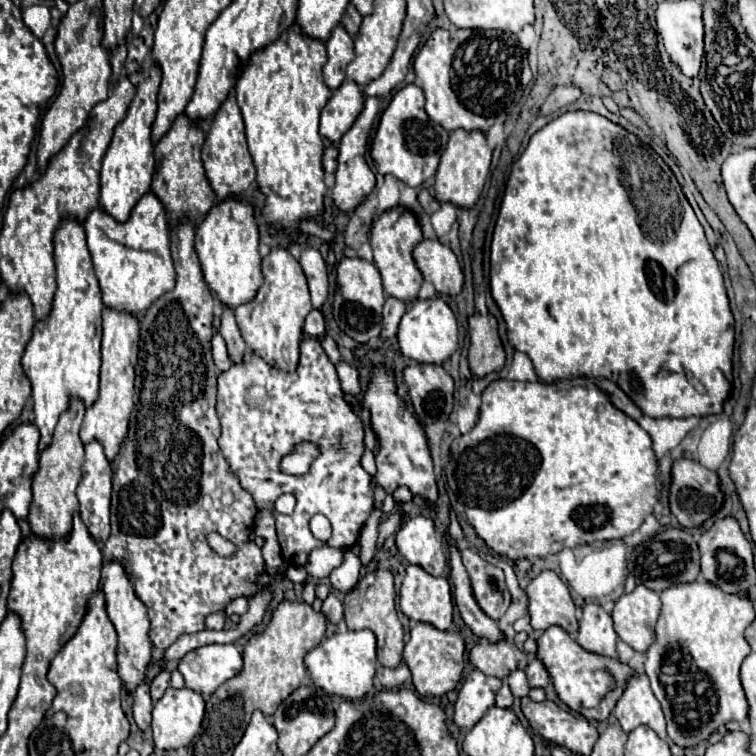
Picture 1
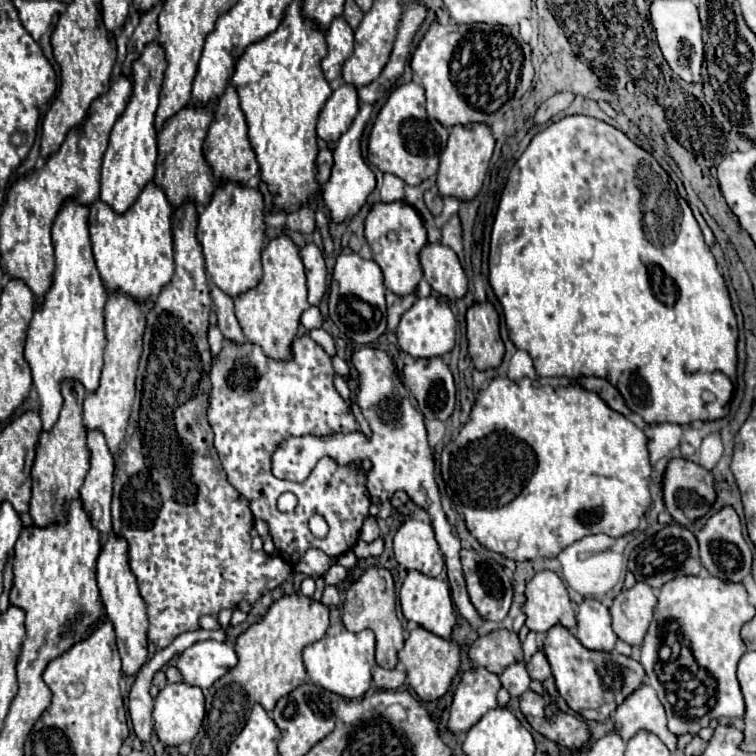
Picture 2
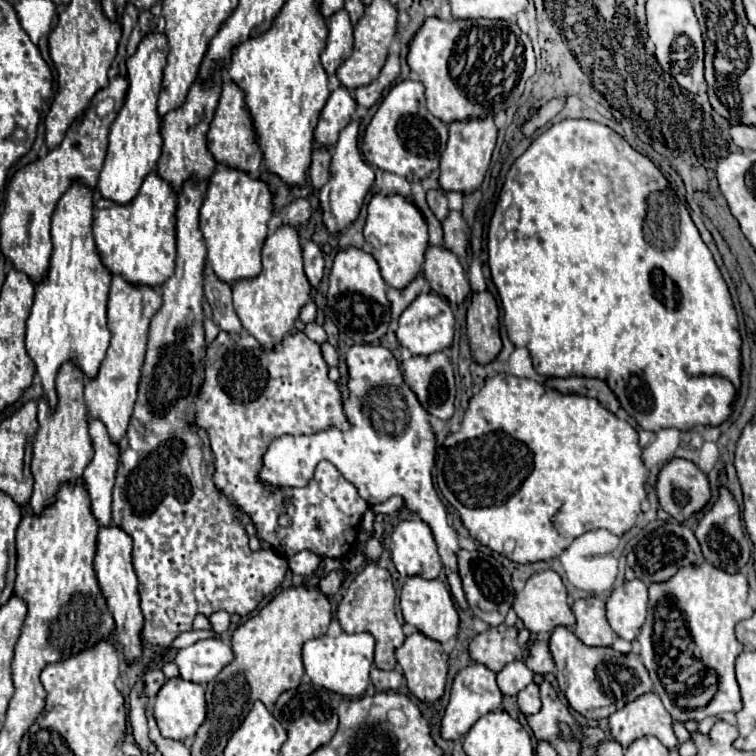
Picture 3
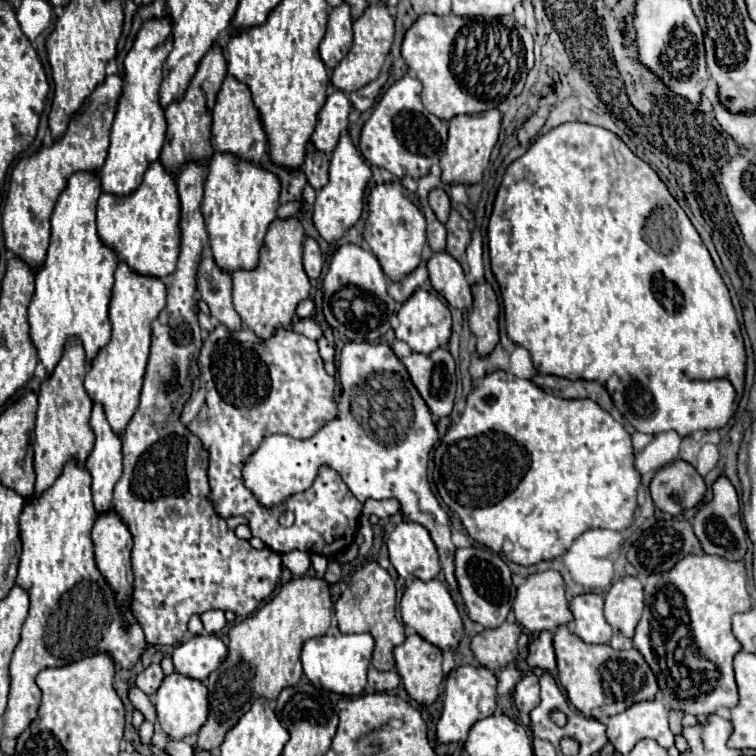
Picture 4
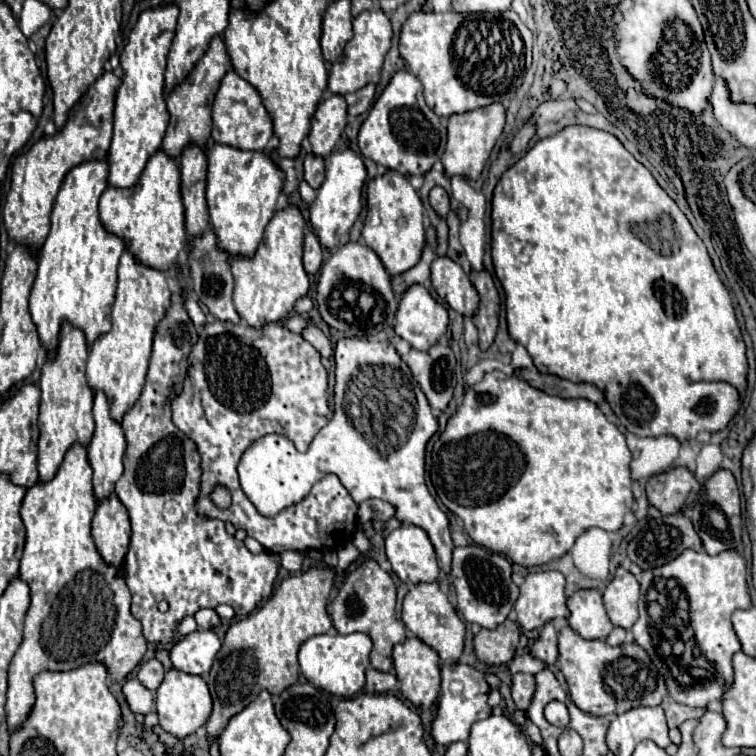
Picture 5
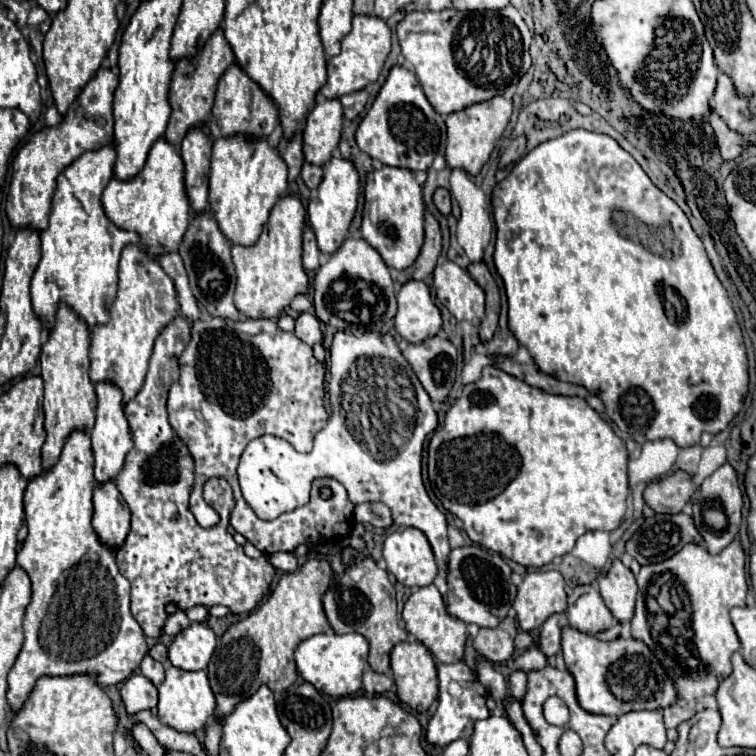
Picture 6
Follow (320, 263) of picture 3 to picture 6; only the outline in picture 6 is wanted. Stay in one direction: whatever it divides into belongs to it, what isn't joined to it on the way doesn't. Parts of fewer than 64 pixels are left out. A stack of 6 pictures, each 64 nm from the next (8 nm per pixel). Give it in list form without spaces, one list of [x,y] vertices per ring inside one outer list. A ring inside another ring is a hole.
[[[310,226],[304,228],[304,256],[302,256],[302,260],[304,260],[306,270],[316,270],[320,266],[320,252],[316,246],[316,236]]]

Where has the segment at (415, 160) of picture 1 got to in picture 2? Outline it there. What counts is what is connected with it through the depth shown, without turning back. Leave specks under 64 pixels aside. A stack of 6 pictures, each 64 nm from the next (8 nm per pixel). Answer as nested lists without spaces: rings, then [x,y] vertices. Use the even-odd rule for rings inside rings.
[[[408,82],[392,90],[386,104],[378,112],[370,136],[368,136],[368,152],[366,158],[382,172],[390,172],[402,178],[406,184],[420,184],[430,178],[438,170],[440,152],[446,148],[448,128],[438,120],[432,120],[426,112],[424,88]]]

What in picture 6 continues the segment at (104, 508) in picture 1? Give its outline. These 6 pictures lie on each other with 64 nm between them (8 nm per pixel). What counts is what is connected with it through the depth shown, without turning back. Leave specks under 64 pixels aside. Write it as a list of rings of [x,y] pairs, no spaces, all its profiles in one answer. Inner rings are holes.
[[[98,382],[96,384],[98,394],[98,406],[96,406],[96,424],[90,430],[92,438],[92,450],[94,450],[94,478],[96,482],[106,482],[110,478],[116,478],[116,472],[120,472],[124,458],[128,450],[132,448],[132,430],[128,424],[128,418],[124,414],[124,396],[122,390],[112,382]]]

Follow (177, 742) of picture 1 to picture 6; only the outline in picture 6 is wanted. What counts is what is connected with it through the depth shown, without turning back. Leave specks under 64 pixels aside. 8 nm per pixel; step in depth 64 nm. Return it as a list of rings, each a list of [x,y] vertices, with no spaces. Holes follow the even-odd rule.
[[[168,668],[164,682],[158,686],[160,698],[158,698],[158,718],[162,724],[182,730],[182,732],[196,732],[206,722],[212,720],[216,710],[216,700],[208,684],[208,676],[204,670],[188,672],[180,668]]]

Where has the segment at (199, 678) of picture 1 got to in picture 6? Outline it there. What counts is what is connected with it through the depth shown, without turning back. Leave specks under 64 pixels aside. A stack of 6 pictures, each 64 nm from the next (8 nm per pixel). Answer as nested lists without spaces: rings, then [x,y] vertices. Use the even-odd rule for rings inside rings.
[[[192,622],[174,636],[168,646],[168,658],[172,666],[182,670],[206,670],[214,648],[214,632],[202,622]]]

